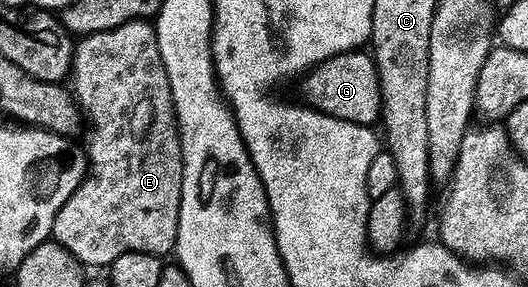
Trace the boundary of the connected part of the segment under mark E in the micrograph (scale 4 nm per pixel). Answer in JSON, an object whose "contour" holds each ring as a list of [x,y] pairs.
{"contour":[[[134,19],[114,29],[108,29],[107,32],[83,35],[75,43],[74,58],[70,73],[71,80],[72,84],[70,83],[70,86],[73,96],[79,104],[85,119],[88,121],[88,130],[90,126],[90,136],[88,138],[88,144],[86,143],[86,154],[90,169],[83,179],[83,183],[78,186],[76,192],[69,197],[60,212],[56,214],[56,220],[53,221],[53,232],[51,234],[53,241],[62,245],[74,255],[77,261],[88,268],[91,268],[91,266],[109,267],[112,260],[116,260],[118,256],[123,255],[126,251],[144,251],[149,254],[166,256],[166,253],[169,251],[171,253],[175,249],[178,240],[183,160],[170,84],[168,82],[165,64],[162,62],[162,56],[160,56],[155,25],[143,19]]]}

